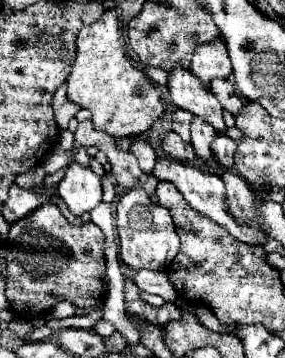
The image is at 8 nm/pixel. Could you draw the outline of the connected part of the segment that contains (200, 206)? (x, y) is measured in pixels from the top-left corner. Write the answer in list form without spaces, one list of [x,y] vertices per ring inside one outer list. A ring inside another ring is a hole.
[[[170,157],[158,159],[156,165],[154,165],[154,169],[152,169],[152,173],[154,173],[156,179],[172,181],[172,183],[178,187],[178,191],[186,197],[186,201],[188,201],[198,213],[202,213],[202,215],[210,217],[212,221],[220,223],[222,227],[226,227],[228,233],[230,233],[234,239],[244,241],[244,243],[258,243],[258,245],[262,245],[264,233],[262,233],[258,227],[252,227],[252,225],[248,225],[248,223],[238,223],[238,221],[228,213],[228,209],[226,209],[224,183],[222,183],[222,179],[220,179],[218,175],[204,173],[204,171],[200,171],[198,167],[192,167],[192,165],[186,165],[186,163],[178,163],[178,161],[170,159]]]

